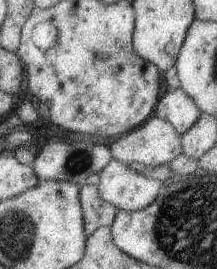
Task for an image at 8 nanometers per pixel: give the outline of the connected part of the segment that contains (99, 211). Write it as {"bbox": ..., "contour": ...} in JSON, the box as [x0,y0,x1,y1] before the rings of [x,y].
{"bbox":[79,184,117,236],"contour":[[[83,184],[79,188],[79,203],[83,214],[83,229],[87,236],[98,227],[110,227],[117,208],[104,202],[94,185]]]}

